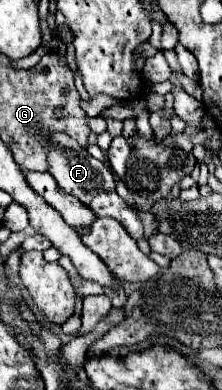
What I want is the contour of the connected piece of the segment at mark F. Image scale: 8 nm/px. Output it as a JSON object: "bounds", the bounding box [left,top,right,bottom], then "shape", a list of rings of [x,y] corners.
{"bounds":[47,134,143,238],"shape":[[[51,134],[49,138],[49,146],[47,146],[47,162],[49,162],[49,174],[57,180],[57,184],[71,196],[75,196],[79,202],[83,202],[87,208],[91,208],[97,216],[109,216],[109,218],[115,218],[119,220],[125,230],[135,238],[143,238],[143,224],[137,216],[135,210],[131,210],[123,198],[115,192],[115,178],[113,178],[113,172],[111,168],[93,158],[83,146],[77,146],[75,140],[71,140],[71,136],[67,134]]]}

